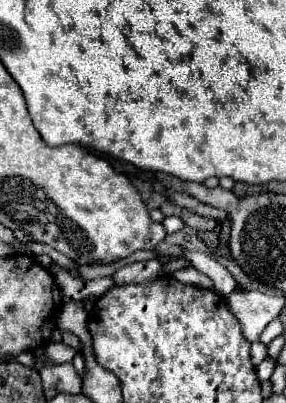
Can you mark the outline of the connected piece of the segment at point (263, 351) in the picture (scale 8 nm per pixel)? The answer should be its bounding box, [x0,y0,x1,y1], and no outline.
[251,341,267,367]

